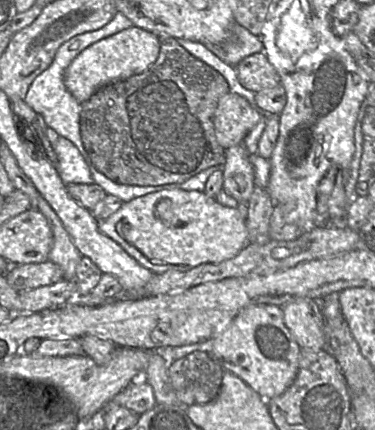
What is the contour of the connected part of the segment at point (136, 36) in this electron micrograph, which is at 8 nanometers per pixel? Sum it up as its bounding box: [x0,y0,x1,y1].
[63,26,159,103]

